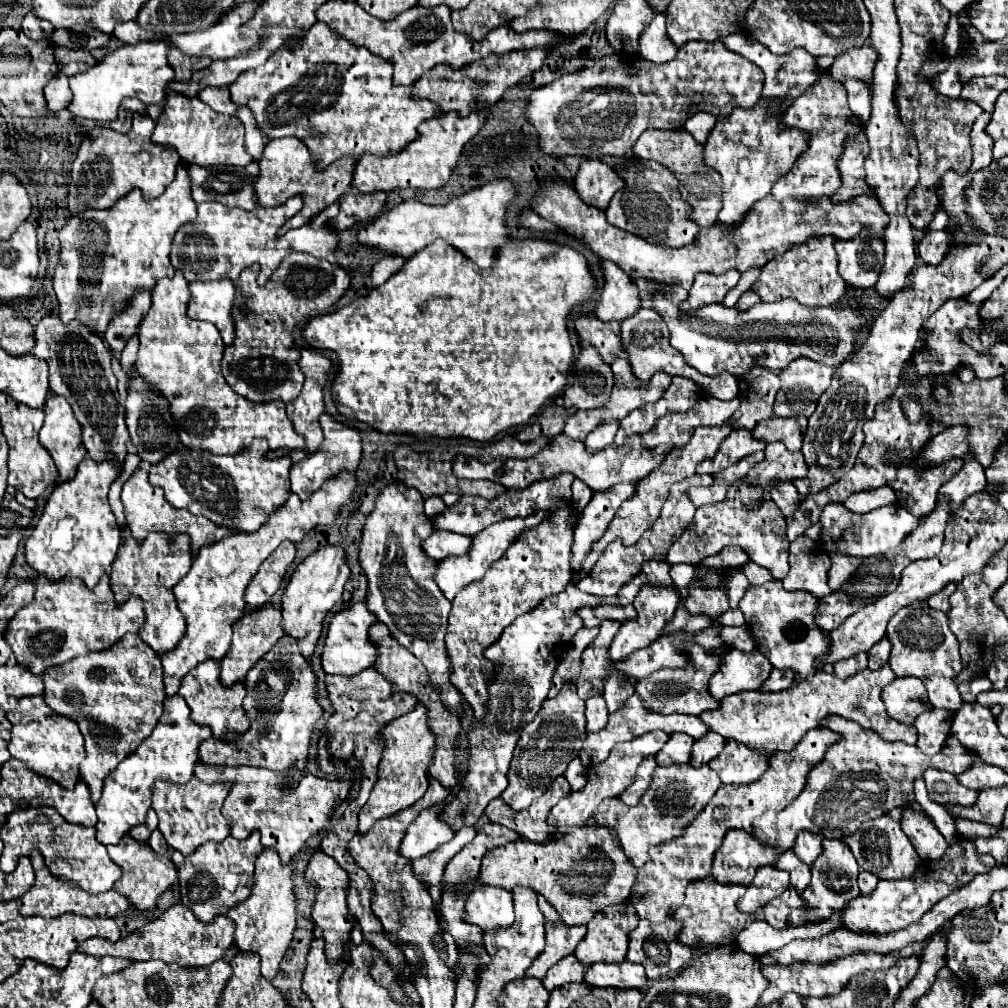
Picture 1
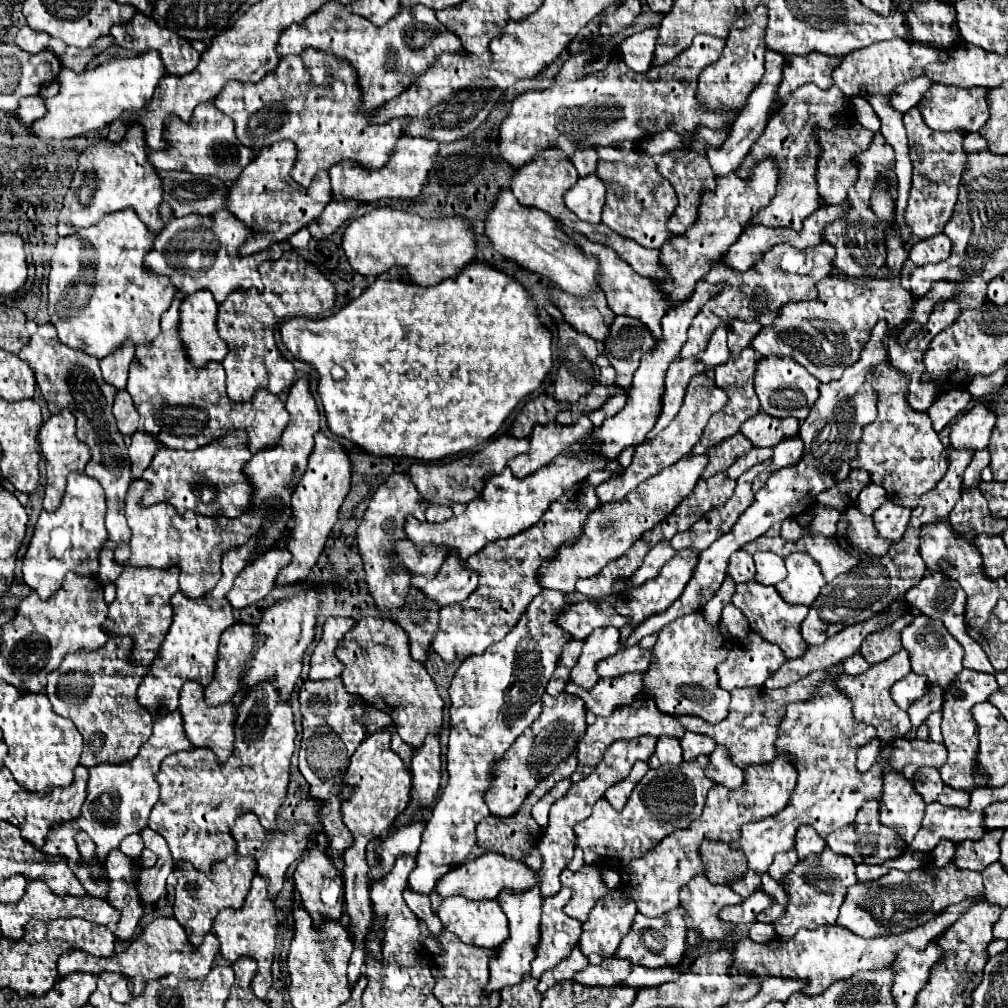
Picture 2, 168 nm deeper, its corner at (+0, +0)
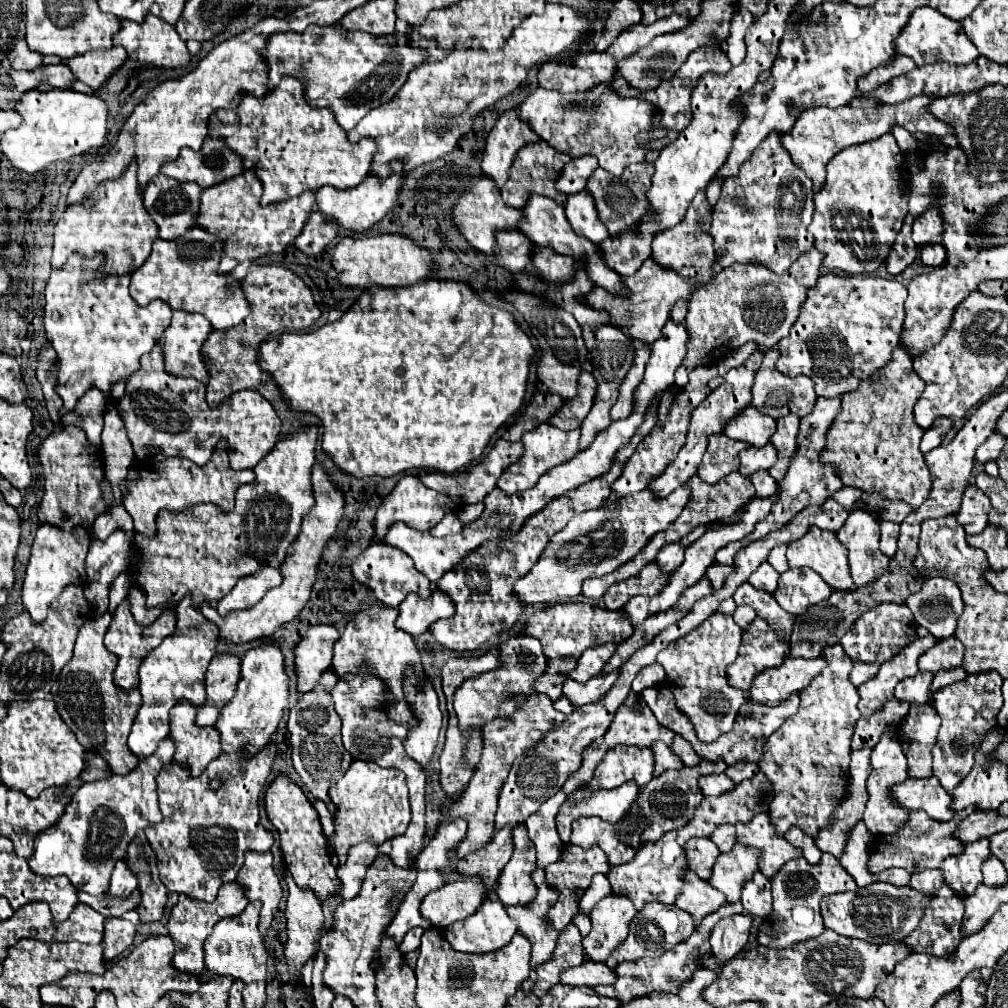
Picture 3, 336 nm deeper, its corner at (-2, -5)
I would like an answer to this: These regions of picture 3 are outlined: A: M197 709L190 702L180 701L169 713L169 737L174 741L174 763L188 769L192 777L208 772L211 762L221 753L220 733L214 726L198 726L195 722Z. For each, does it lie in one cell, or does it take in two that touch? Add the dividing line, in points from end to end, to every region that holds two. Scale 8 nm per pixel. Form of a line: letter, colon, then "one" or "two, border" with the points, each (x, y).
A: one

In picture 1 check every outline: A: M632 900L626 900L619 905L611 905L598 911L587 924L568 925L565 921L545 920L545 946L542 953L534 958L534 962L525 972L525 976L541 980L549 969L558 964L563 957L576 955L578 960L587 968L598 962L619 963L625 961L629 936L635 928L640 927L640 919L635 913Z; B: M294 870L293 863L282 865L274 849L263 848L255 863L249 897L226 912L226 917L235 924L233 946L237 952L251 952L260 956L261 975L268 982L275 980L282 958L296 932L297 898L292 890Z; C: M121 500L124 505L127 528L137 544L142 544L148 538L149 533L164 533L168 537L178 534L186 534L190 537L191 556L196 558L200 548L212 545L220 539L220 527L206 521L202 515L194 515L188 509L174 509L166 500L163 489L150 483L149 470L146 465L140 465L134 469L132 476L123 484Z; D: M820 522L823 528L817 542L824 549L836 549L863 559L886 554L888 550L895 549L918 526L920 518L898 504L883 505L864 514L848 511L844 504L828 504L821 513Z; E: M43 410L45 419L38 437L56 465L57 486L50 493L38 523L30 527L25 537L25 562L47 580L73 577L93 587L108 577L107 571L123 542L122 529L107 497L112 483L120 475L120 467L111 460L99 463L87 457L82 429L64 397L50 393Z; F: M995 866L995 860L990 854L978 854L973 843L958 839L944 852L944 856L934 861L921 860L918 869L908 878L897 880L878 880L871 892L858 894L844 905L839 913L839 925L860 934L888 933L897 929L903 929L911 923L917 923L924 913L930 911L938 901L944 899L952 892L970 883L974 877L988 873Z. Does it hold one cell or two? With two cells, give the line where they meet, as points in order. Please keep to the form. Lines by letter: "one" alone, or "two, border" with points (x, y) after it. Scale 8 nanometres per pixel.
A: two, border (587, 924), (585, 935), (575, 947), (573, 954)
B: one
C: one
D: one
E: two, border (86, 455), (77, 465), (74, 475), (70, 479), (57, 484)
F: one

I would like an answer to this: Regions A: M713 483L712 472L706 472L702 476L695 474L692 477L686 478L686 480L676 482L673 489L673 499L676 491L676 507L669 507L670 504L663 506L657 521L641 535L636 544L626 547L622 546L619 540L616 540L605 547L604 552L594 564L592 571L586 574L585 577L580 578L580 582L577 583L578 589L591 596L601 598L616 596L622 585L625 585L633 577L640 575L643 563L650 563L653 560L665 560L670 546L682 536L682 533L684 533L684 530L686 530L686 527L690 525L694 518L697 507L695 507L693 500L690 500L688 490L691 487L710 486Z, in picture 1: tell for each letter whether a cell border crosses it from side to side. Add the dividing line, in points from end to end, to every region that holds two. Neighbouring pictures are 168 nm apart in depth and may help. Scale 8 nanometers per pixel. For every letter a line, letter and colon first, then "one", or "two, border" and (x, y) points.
A: one

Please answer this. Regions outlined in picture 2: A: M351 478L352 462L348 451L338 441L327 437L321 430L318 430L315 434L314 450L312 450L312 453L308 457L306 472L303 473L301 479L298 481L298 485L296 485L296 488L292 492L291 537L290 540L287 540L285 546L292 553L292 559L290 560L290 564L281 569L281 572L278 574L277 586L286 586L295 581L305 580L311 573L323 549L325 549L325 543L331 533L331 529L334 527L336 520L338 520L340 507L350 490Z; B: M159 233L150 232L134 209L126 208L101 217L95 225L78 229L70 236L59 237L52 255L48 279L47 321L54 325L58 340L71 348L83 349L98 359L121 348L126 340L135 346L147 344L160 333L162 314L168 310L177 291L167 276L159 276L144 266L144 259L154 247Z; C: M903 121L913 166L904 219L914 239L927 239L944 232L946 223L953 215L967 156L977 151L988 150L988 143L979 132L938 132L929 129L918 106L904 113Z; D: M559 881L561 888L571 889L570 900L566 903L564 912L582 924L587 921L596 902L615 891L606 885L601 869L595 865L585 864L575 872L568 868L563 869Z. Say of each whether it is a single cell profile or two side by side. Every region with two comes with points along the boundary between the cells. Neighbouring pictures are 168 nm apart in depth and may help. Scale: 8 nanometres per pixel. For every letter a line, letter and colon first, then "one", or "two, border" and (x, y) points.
A: one
B: one
C: two, border (967, 132), (961, 141), (961, 146), (969, 153)
D: one

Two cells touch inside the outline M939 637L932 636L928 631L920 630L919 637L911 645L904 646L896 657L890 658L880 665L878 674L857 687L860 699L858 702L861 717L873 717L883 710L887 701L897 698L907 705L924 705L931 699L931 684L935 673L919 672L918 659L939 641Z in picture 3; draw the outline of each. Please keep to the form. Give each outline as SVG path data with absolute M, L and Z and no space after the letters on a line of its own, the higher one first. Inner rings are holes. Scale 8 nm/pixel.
M920 630L919 637L911 645L904 646L896 657L880 665L878 674L857 687L861 717L873 717L883 710L887 701L895 698L895 687L904 678L915 676L919 671L918 659L939 641L928 631Z
M919 672L904 678L895 687L895 698L907 705L924 705L931 699L931 684L935 673Z

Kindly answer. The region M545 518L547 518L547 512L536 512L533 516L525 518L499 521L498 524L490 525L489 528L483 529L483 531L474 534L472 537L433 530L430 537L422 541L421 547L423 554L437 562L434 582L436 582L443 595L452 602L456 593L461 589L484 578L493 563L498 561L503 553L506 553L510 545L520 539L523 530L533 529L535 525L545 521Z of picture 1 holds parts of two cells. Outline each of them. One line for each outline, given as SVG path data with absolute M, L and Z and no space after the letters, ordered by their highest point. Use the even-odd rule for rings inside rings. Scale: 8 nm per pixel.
M536 512L533 516L525 518L499 521L498 524L490 525L489 528L474 534L471 538L470 549L467 549L465 554L460 556L449 555L442 561L437 561L434 582L436 582L443 595L452 602L456 593L461 591L461 589L484 578L493 563L498 561L503 553L506 553L510 545L513 545L515 541L520 539L523 530L533 529L535 525L545 521L545 518L547 518L547 512Z
M433 530L430 537L421 543L423 554L434 562L442 561L449 555L463 555L470 549L471 538L459 536L458 533Z

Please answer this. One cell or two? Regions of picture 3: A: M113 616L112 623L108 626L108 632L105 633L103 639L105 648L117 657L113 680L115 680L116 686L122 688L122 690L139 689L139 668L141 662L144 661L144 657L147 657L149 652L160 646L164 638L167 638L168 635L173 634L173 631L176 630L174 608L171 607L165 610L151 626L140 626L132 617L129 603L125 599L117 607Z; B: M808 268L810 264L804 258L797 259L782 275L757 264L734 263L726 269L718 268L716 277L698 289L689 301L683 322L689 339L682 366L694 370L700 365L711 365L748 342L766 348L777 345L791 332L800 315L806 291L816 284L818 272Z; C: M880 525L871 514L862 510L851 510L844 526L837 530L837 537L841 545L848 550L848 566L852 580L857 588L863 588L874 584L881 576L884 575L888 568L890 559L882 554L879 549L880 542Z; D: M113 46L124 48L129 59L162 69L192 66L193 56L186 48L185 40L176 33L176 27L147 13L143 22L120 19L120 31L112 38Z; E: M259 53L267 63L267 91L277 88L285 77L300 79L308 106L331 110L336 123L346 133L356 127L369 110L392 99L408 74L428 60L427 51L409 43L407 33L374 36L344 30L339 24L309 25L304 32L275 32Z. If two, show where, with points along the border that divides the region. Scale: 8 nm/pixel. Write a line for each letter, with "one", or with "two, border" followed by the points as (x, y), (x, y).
A: one
B: one
C: one
D: one
E: one

